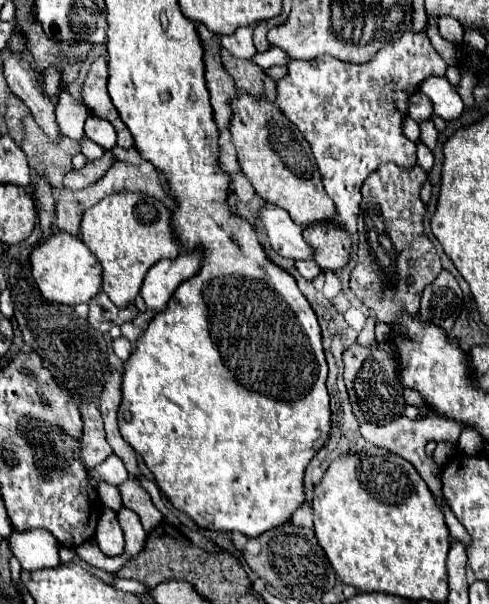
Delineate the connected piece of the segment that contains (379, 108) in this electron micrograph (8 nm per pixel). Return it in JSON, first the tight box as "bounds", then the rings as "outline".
{"bounds":[277,33,445,235],"outline":[[[405,33],[401,39],[387,43],[379,49],[373,61],[363,65],[343,63],[335,57],[317,57],[313,61],[291,61],[289,75],[277,81],[277,105],[285,111],[289,121],[293,121],[315,155],[319,165],[319,173],[325,185],[327,195],[333,199],[341,225],[355,235],[357,233],[357,213],[361,203],[361,185],[381,163],[393,161],[401,167],[415,165],[415,143],[401,133],[403,115],[407,115],[409,97],[419,89],[419,83],[429,75],[445,75],[445,61],[437,55],[427,35],[421,33]]]}

